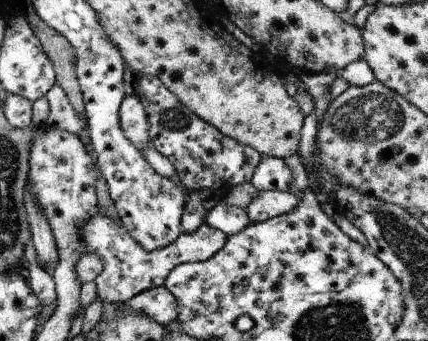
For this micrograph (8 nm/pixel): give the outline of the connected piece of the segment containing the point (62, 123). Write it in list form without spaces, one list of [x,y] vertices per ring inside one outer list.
[[[55,83],[45,96],[50,106],[50,114],[47,118],[49,124],[72,133],[83,132],[87,127],[87,119],[78,117],[77,110],[70,105],[69,97],[64,93],[61,85]]]

